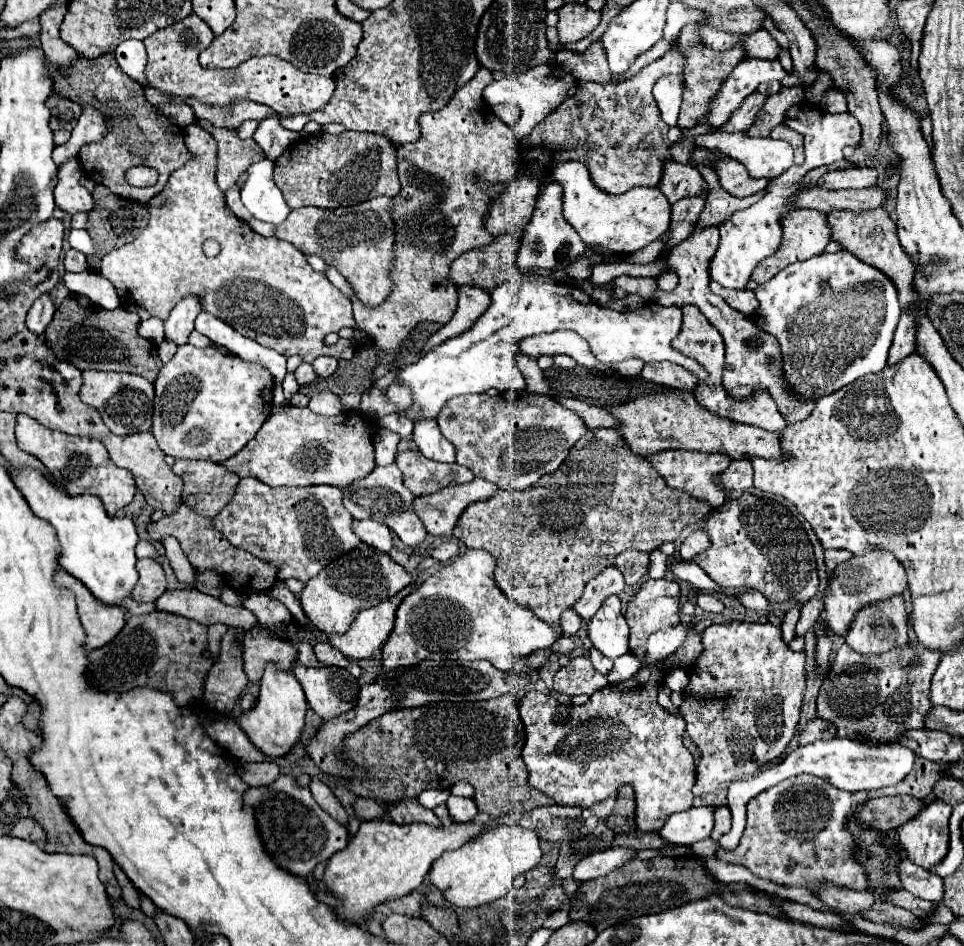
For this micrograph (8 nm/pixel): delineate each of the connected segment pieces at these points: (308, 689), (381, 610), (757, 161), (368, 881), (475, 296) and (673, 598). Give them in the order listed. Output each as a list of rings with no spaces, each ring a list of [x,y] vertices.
[[[296,666],[292,672],[302,684],[310,708],[322,720],[332,720],[352,710],[358,702],[360,694],[358,680],[354,678],[352,686],[352,674],[346,668]]]
[[[410,584],[404,590],[400,590],[396,596],[392,596],[390,600],[386,600],[374,608],[362,610],[356,616],[356,620],[352,622],[350,630],[344,634],[330,634],[328,644],[332,648],[340,650],[346,658],[354,658],[354,660],[370,658],[386,642],[388,634],[394,628],[394,612],[396,612],[398,604],[414,588],[416,588],[416,584]]]
[[[710,132],[710,134],[702,134],[696,138],[696,146],[704,146],[708,150],[720,150],[724,156],[738,160],[740,164],[744,164],[748,168],[748,174],[752,178],[766,178],[772,180],[780,174],[784,174],[792,164],[794,164],[794,156],[792,156],[792,146],[784,140],[772,140],[772,138],[752,138],[746,132]]]
[[[364,820],[360,822],[358,832],[350,838],[348,846],[330,856],[324,884],[332,890],[340,902],[340,918],[364,924],[364,920],[374,914],[374,906],[386,902],[388,898],[400,898],[416,890],[426,878],[432,862],[442,856],[446,850],[456,850],[468,840],[480,836],[484,830],[500,824],[502,820],[478,824],[470,822],[452,822],[444,828],[428,828],[428,824],[396,824],[392,820]]]
[[[464,286],[458,288],[458,308],[456,314],[452,316],[452,320],[448,324],[444,324],[424,346],[424,352],[436,348],[438,344],[442,344],[444,340],[458,336],[462,332],[466,332],[476,320],[478,316],[488,308],[490,304],[490,294],[484,292],[482,288],[472,288],[472,286]]]
[[[648,580],[640,586],[640,590],[630,598],[626,608],[626,624],[630,626],[630,642],[634,642],[634,654],[644,662],[646,658],[646,638],[658,628],[672,628],[680,622],[678,614],[678,582],[670,580]]]

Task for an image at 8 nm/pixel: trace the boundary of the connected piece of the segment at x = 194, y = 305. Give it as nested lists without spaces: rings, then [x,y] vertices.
[[[186,296],[182,302],[178,302],[170,312],[168,320],[164,322],[166,338],[176,346],[188,344],[188,336],[194,330],[194,320],[200,310],[200,300],[196,296]]]

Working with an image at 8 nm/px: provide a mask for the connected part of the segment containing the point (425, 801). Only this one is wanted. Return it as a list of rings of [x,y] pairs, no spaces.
[[[426,790],[418,796],[418,802],[426,808],[436,808],[438,804],[444,804],[450,796],[450,790]]]

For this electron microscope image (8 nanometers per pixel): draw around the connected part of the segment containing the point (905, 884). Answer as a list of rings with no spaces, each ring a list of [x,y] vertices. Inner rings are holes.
[[[900,852],[900,880],[902,880],[902,888],[908,890],[910,894],[922,898],[922,900],[930,900],[930,902],[938,902],[944,896],[944,884],[942,878],[912,864],[902,852]]]

